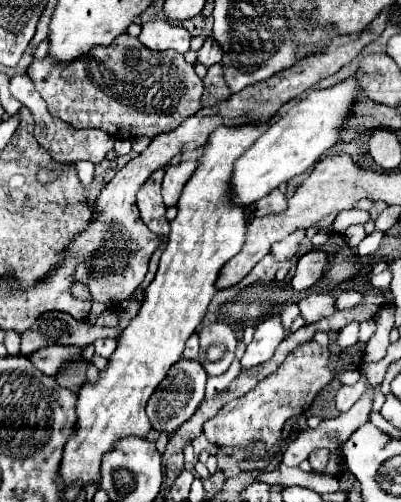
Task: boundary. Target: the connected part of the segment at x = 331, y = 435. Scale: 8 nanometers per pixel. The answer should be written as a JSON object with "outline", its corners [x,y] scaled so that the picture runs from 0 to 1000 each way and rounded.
{"outline":[[[930,775],[910,779],[905,791],[865,823],[850,823],[835,835],[810,835],[786,855],[761,855],[711,894],[706,922],[716,930],[741,930],[786,894],[820,894],[820,898],[845,894],[880,867],[880,859],[915,839],[925,811],[930,811]]]}

